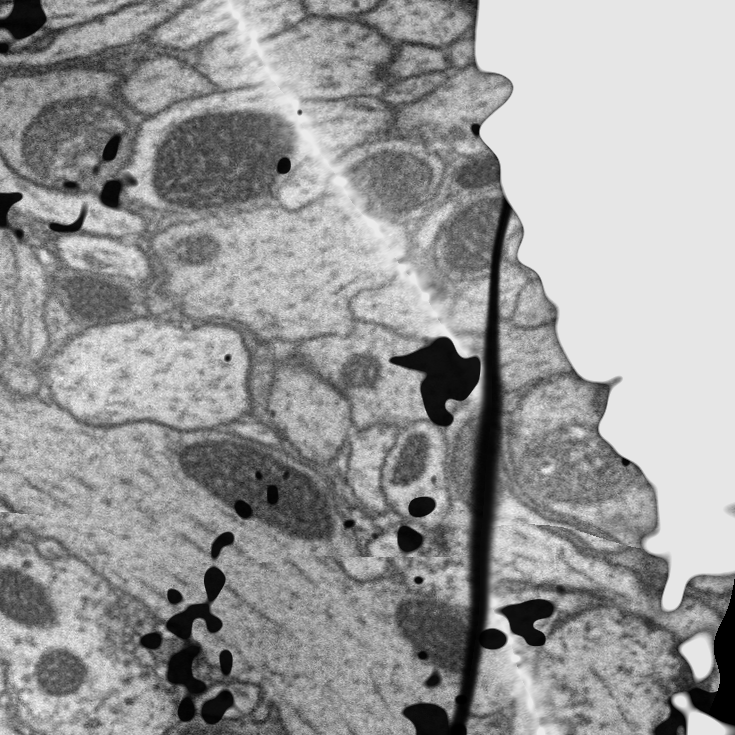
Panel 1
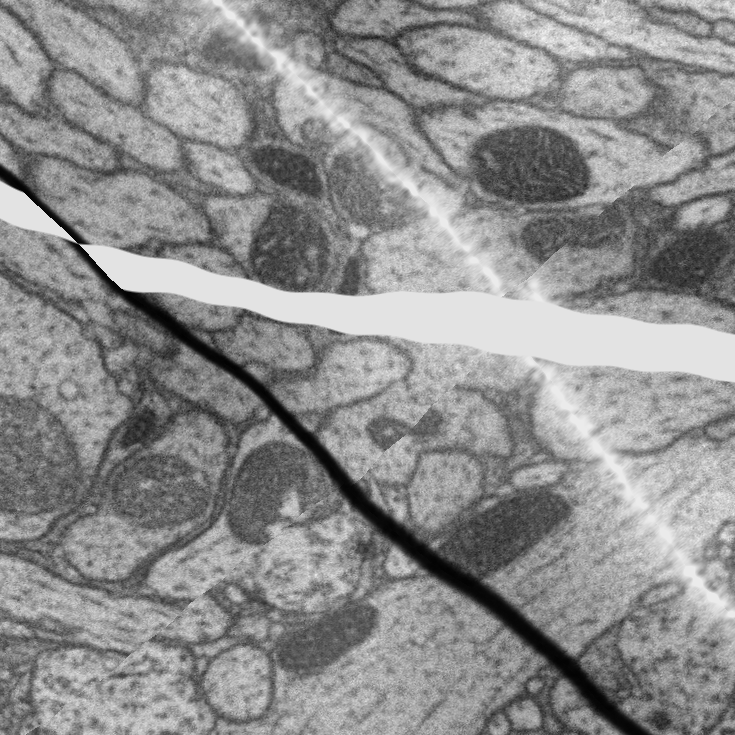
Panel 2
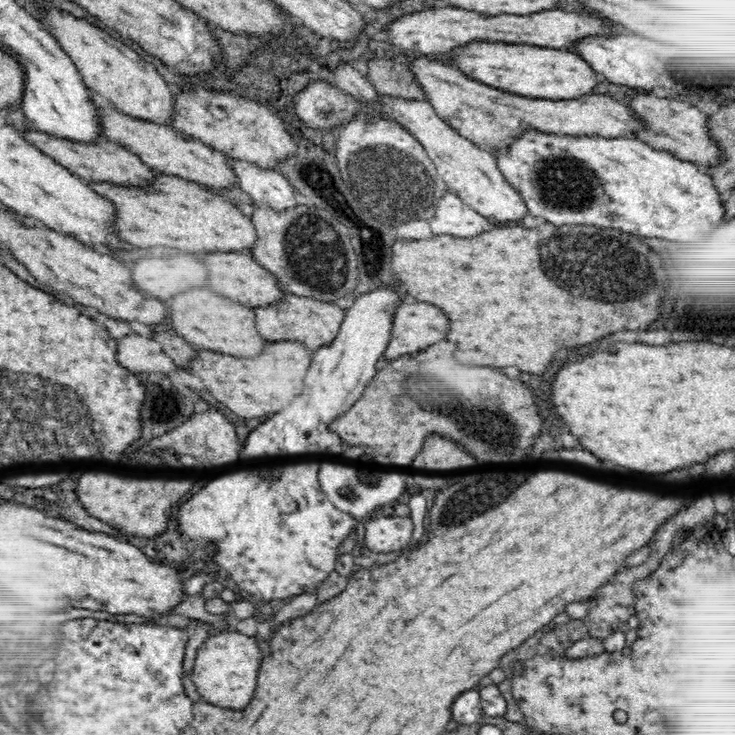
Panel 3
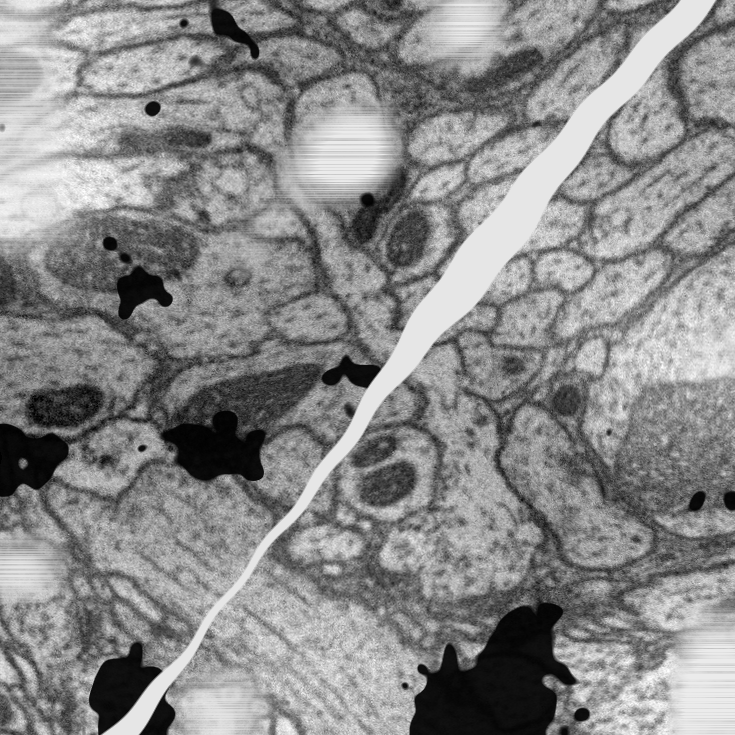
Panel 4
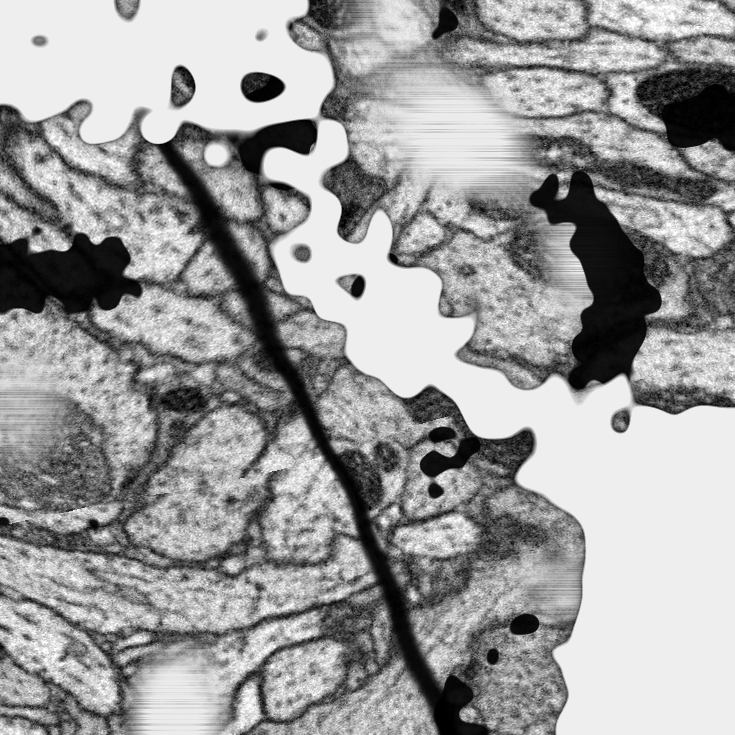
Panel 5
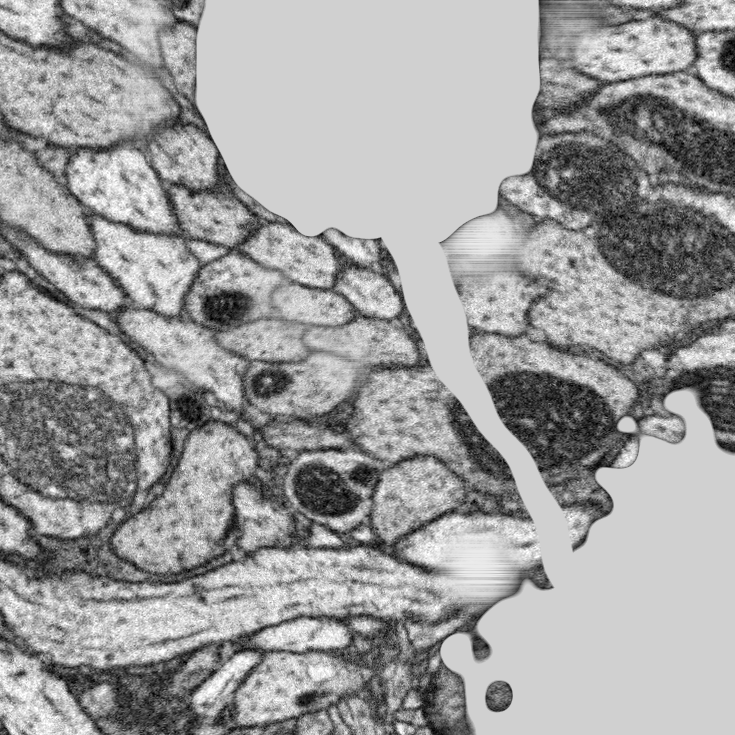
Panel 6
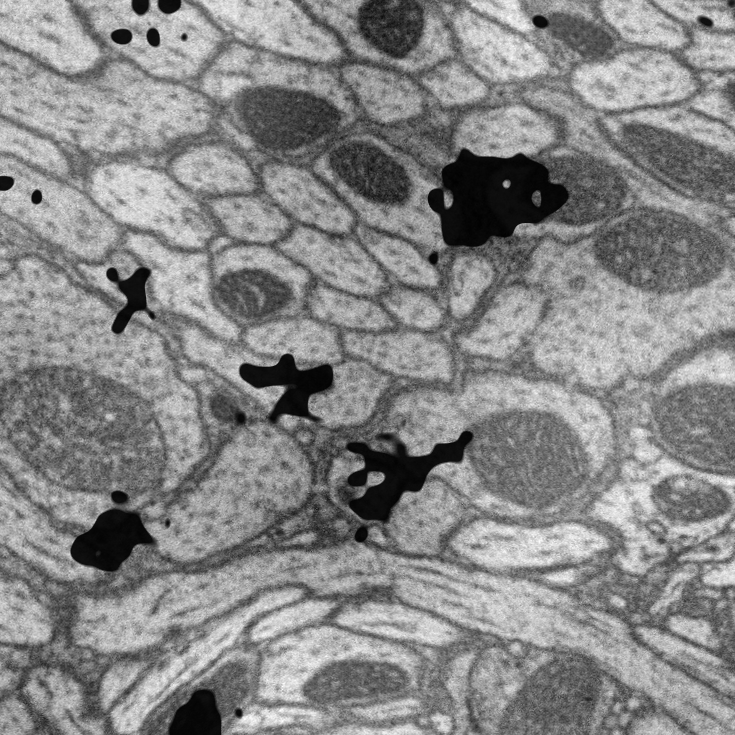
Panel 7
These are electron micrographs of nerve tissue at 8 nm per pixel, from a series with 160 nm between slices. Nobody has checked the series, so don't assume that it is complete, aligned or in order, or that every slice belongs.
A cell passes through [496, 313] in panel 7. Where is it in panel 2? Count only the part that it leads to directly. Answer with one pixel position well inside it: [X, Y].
[344, 373]

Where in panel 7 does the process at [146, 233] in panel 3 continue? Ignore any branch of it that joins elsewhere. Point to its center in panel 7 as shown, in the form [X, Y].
[344, 264]

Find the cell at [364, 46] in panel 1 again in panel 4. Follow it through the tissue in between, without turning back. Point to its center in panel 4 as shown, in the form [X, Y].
[149, 68]

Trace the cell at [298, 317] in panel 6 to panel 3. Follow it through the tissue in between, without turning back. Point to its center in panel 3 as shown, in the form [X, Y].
[239, 276]

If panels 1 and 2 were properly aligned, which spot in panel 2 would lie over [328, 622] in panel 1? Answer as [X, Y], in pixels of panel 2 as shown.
[431, 628]

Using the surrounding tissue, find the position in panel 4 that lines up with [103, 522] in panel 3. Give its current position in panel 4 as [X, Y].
[648, 557]

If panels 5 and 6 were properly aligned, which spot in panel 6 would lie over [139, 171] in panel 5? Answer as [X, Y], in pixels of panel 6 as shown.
[133, 194]

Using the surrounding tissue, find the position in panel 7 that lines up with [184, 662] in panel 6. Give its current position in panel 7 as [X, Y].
[187, 646]

